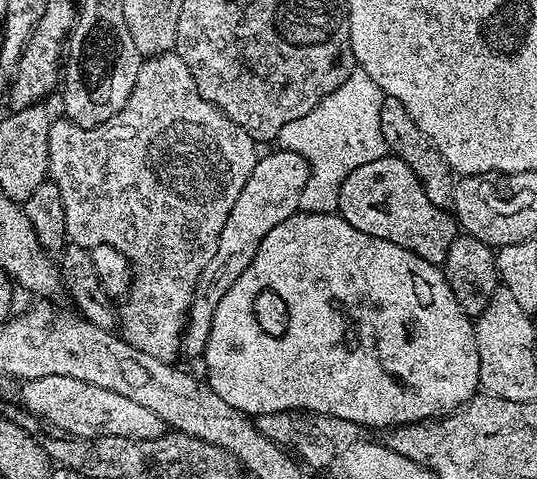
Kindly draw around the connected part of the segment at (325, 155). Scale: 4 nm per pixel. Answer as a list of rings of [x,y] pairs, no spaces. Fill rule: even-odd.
[[[355,68],[352,76],[336,88],[308,116],[300,120],[288,120],[280,128],[276,142],[281,149],[304,156],[310,164],[310,179],[304,192],[300,192],[299,211],[307,214],[335,213],[340,184],[360,164],[387,157],[386,141],[380,132],[380,108],[383,100],[382,90],[360,68]]]

